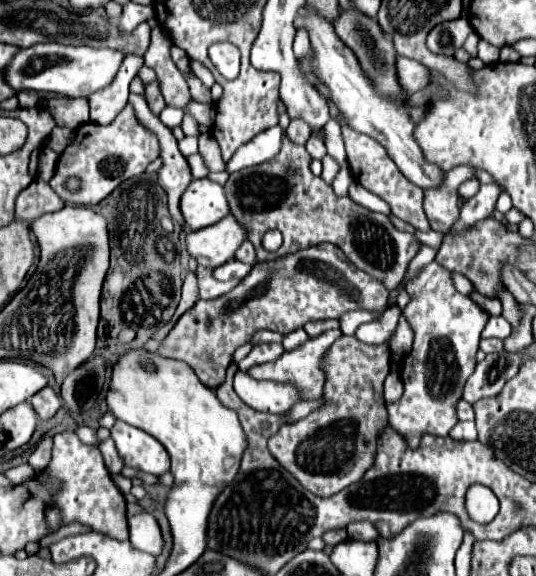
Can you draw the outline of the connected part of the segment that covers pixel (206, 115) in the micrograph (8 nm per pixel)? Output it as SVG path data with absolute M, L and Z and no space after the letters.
M191 101L187 107L185 107L187 113L191 113L197 123L203 123L203 125L213 125L213 117L215 117L215 111L213 111L213 105L211 103L199 103L199 101Z

